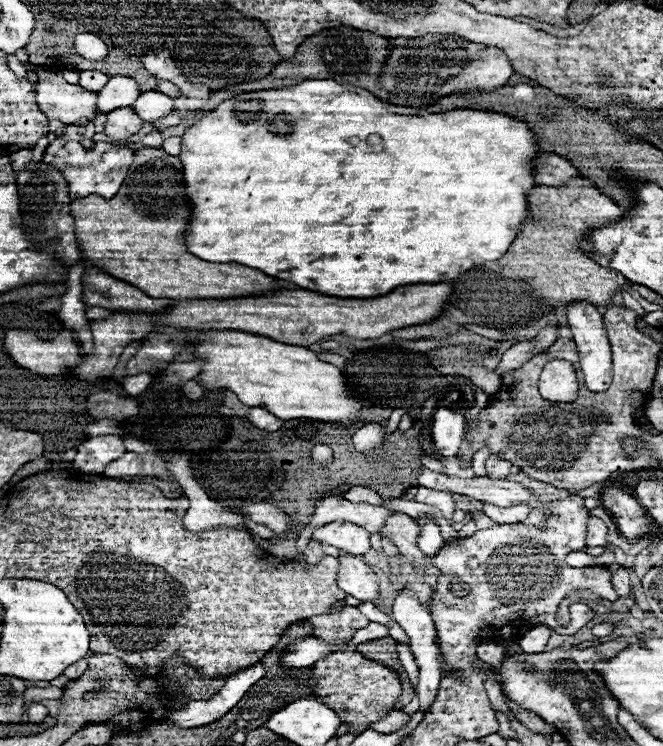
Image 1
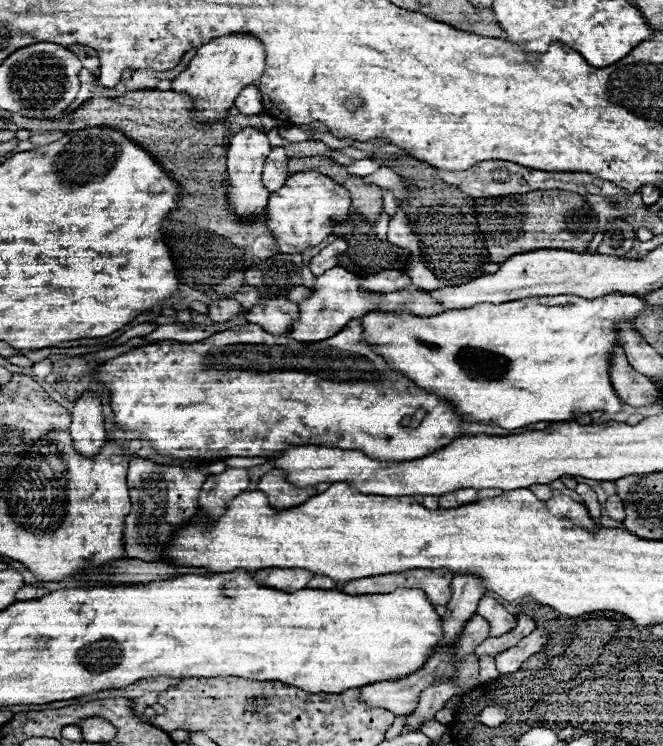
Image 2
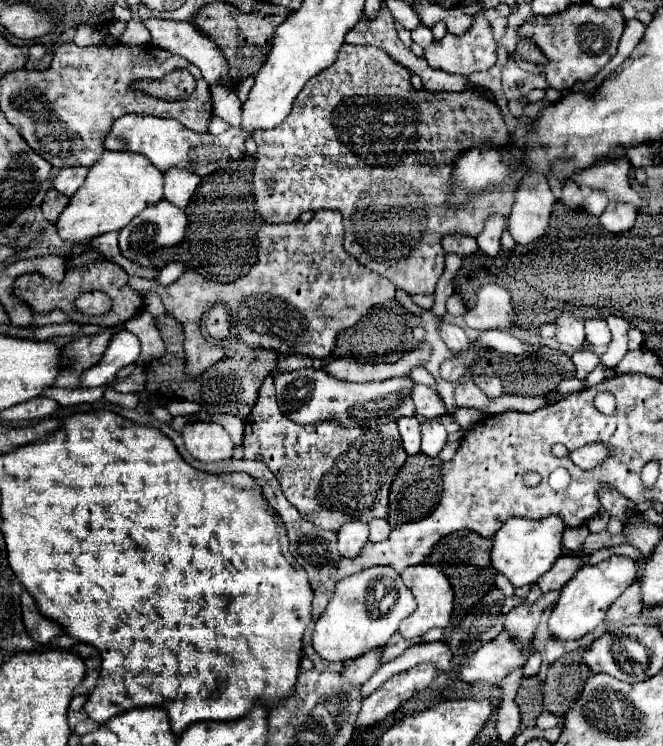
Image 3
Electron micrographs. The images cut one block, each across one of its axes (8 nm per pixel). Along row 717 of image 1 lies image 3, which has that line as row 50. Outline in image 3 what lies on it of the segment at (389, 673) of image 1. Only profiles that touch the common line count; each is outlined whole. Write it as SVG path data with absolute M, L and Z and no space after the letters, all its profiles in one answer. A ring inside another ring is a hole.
M342 44L340 54L336 58L336 62L332 66L328 66L326 70L322 70L320 74L316 74L314 78L310 78L306 82L306 86L302 88L302 92L296 96L294 106L290 116L284 120L284 124L272 128L272 130L260 130L256 134L252 134L252 138L258 144L258 152L256 152L256 170L254 170L254 198L258 204L258 212L262 214L262 218L268 224L282 224L282 222L294 222L298 220L300 214L308 212L308 210L322 210L322 208L332 208L332 210L340 210L342 218L344 218L344 230L346 230L346 240L344 240L344 250L354 256L360 264L364 264L366 268L382 274L384 278L388 278L396 288L408 292L408 294L434 294L436 282L444 272L444 248L440 246L442 238L446 234L472 234L472 230L478 230L478 234L482 232L484 224L488 222L488 218L492 214L502 214L508 216L510 208L514 204L514 184L510 182L508 188L504 192L494 192L490 196L480 196L474 198L472 202L468 202L466 206L452 210L448 206L444 206L446 200L446 192L448 192L448 182L450 182L450 164L454 162L456 154L460 150L470 148L476 142L484 142L490 140L494 144L502 144L508 140L510 128L506 128L502 112L492 96L492 92L488 90L478 90L478 88L470 88L464 92L428 92L428 90L416 90L410 82L410 72L406 66L400 66L398 62L392 62L392 58L388 58L388 54L384 54L384 50L374 48L374 46L358 46L358 44ZM448 140L456 140L452 142L450 150L444 148L442 144L446 144Z

